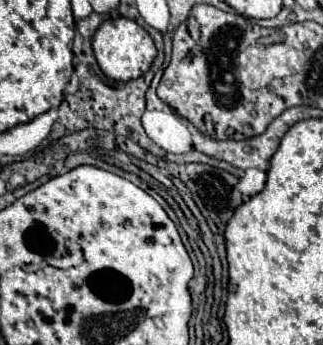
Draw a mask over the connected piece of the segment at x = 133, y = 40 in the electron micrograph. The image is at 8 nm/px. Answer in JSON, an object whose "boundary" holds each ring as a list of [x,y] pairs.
{"boundary":[[[115,17],[103,21],[93,35],[93,51],[97,63],[101,65],[101,71],[113,81],[131,81],[141,77],[143,73],[149,71],[149,67],[157,57],[157,49],[151,35],[141,25],[137,25],[137,21],[127,17]]]}

